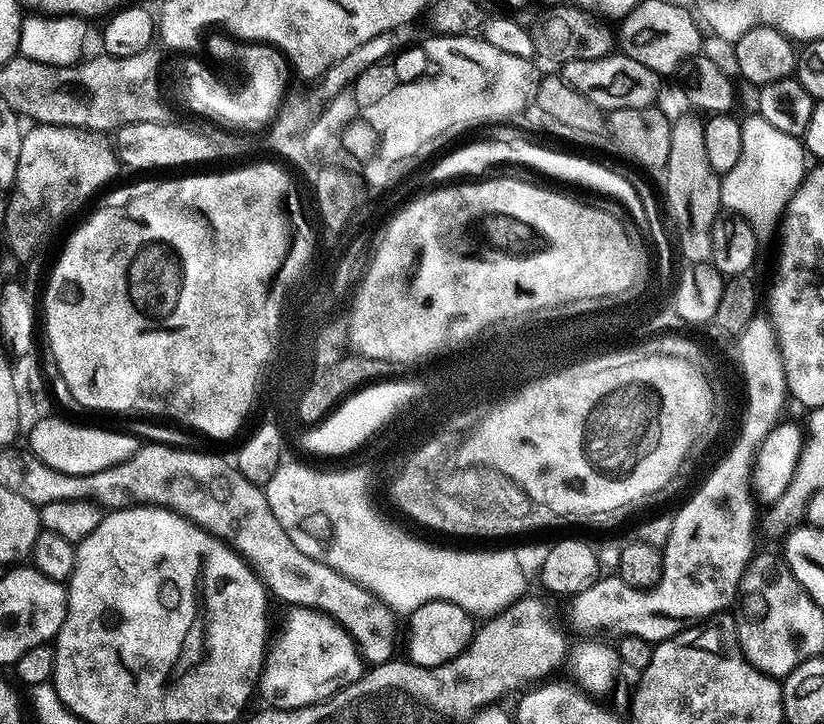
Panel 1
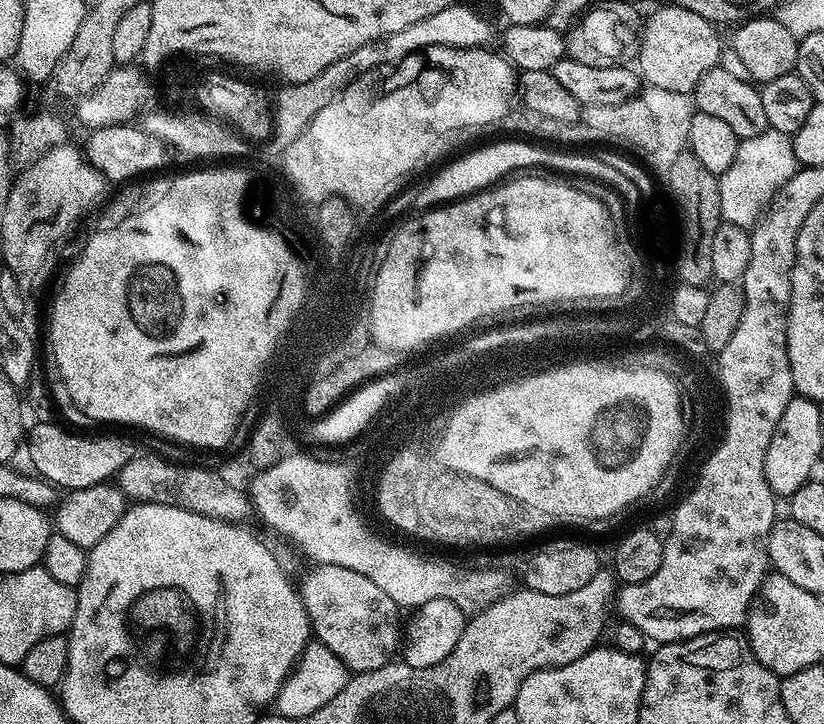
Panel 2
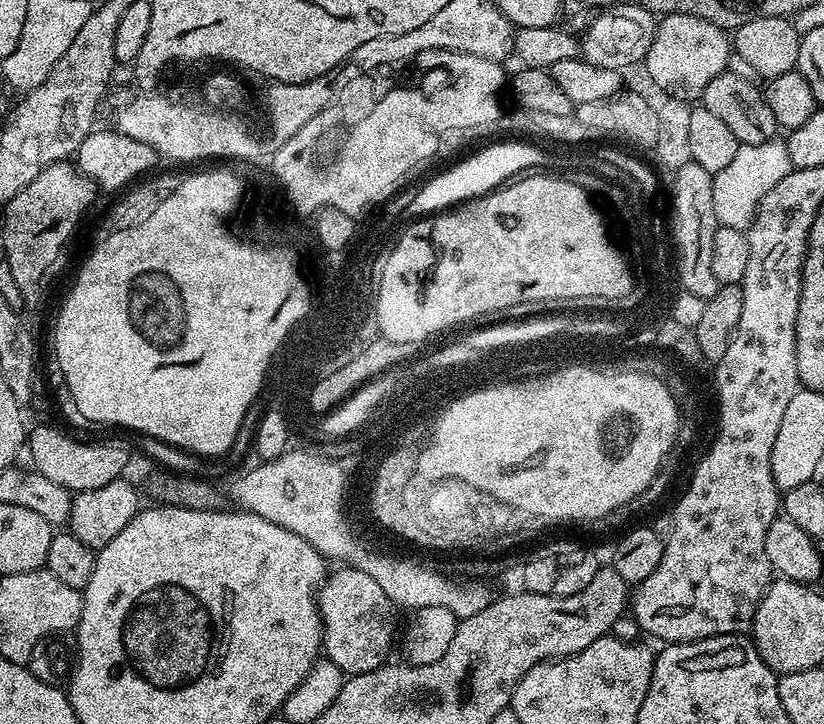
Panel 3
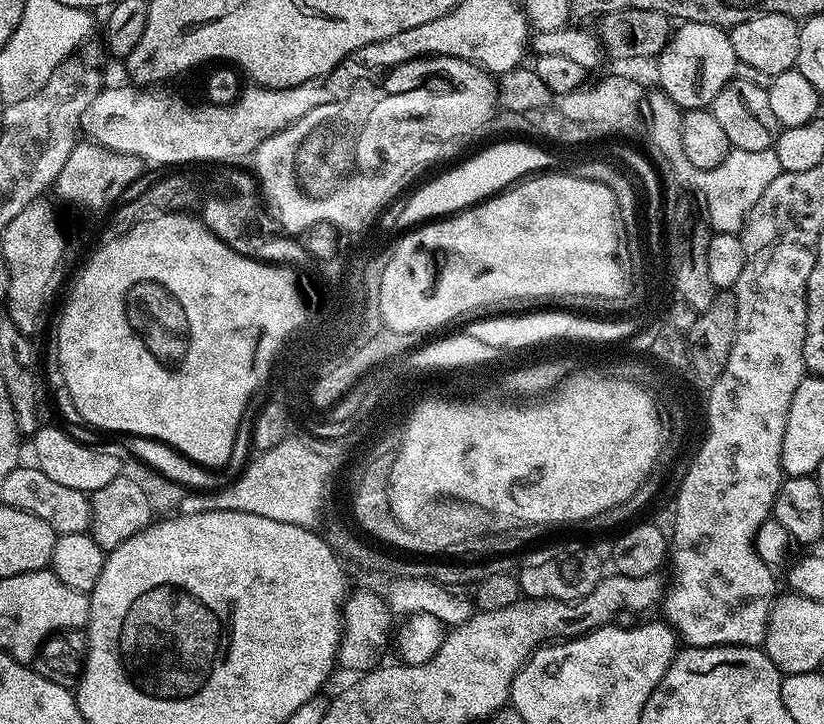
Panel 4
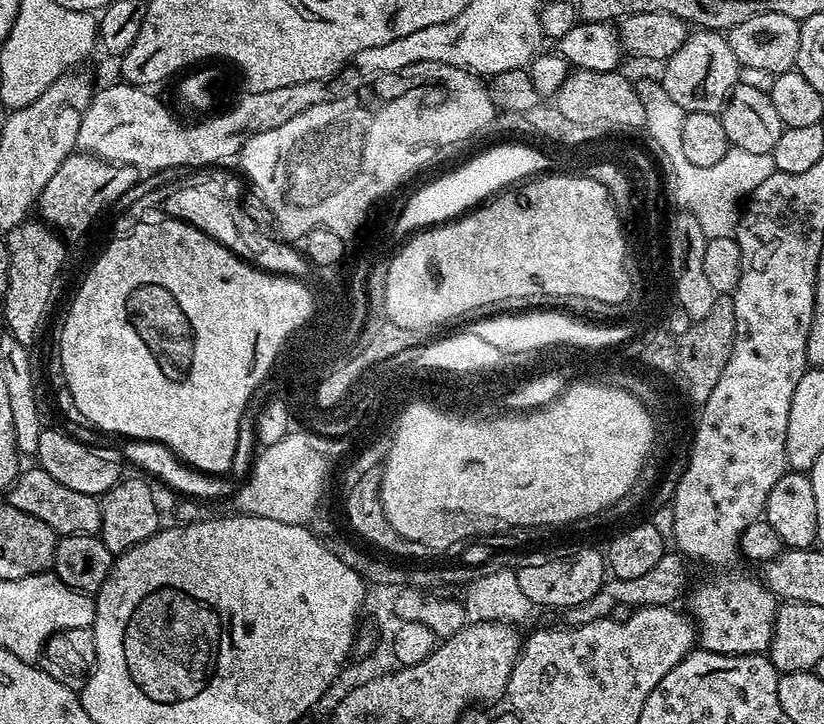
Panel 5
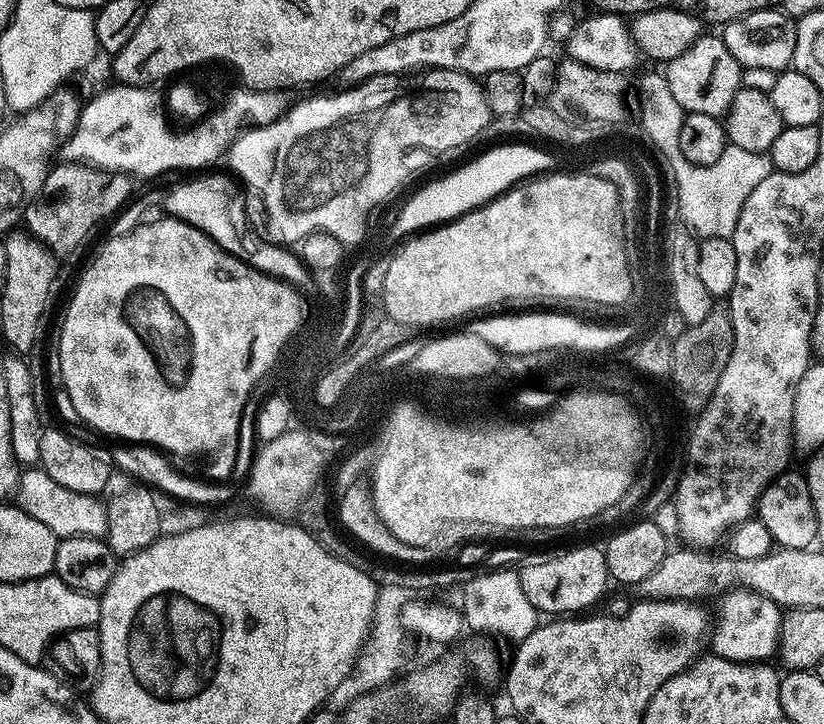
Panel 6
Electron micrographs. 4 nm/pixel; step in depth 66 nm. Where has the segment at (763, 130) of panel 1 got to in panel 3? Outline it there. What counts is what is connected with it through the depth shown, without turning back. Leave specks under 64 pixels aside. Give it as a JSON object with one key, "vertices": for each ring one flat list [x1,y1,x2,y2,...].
{"vertices":[[771,138,762,141,760,144,741,144,738,154,734,154,734,162,730,162,730,166,726,170,713,175,714,214,723,227,739,228,747,225,756,215,756,209,760,207,762,198,766,198,766,194,770,194,770,190,774,190,774,186,778,186,778,182,782,182,782,178,786,178,786,174,793,171,787,143,780,141,779,144,777,140]]}

